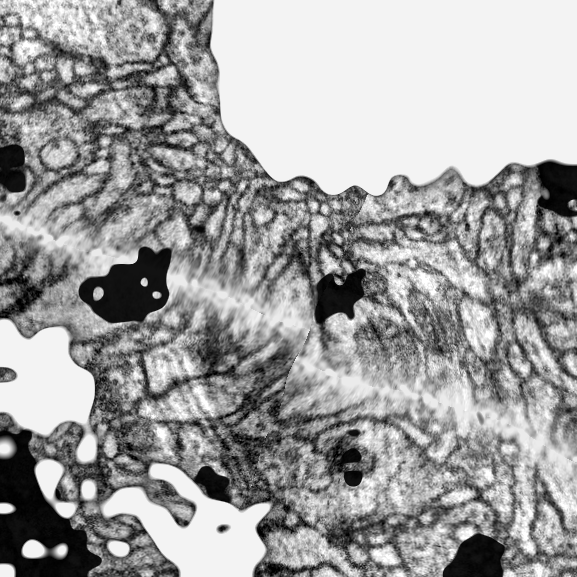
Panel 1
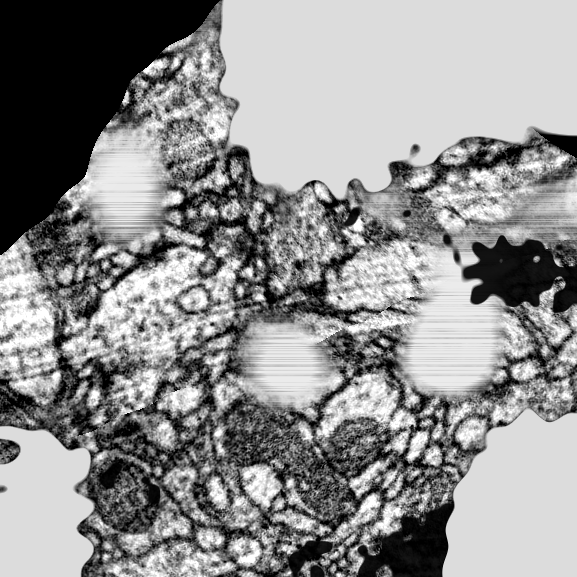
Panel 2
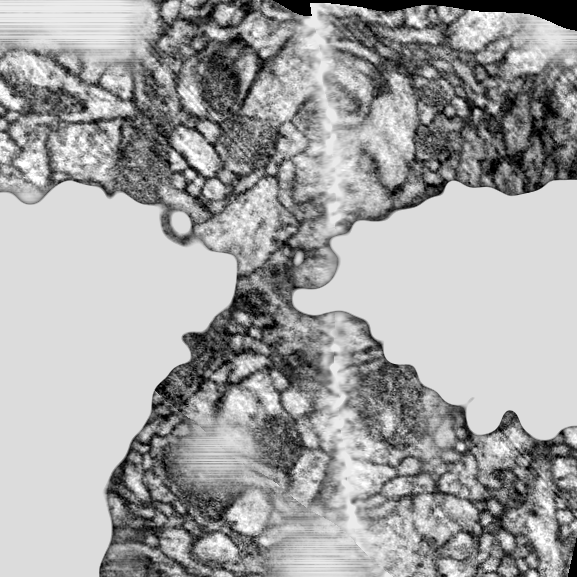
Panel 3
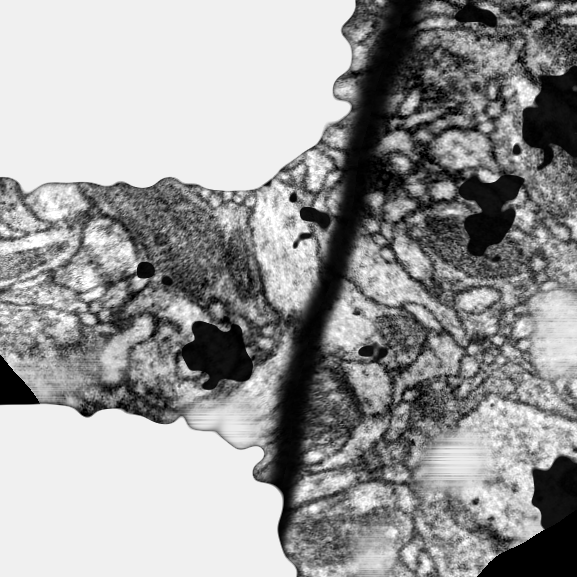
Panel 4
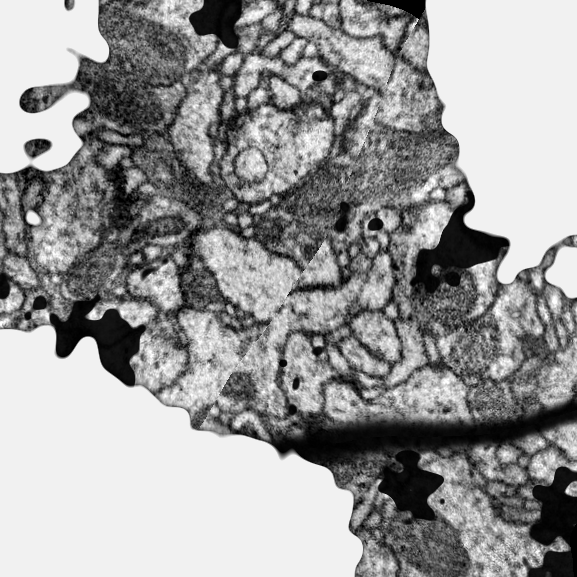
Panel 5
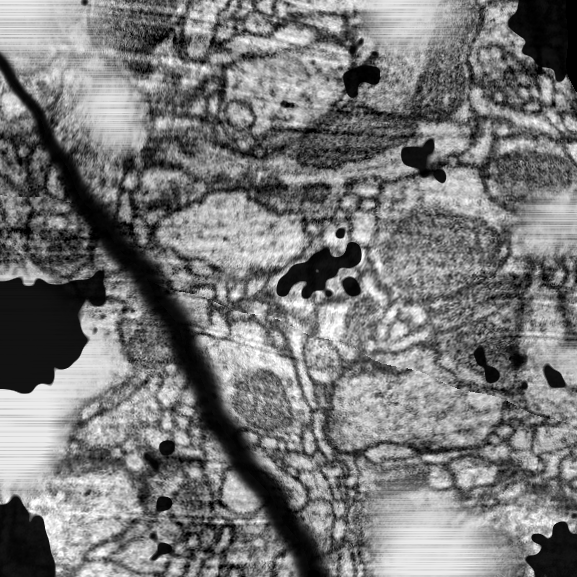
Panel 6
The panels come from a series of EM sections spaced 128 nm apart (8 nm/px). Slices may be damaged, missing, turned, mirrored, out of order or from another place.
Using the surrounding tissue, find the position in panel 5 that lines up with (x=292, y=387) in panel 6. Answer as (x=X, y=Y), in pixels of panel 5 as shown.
(x=273, y=370)

